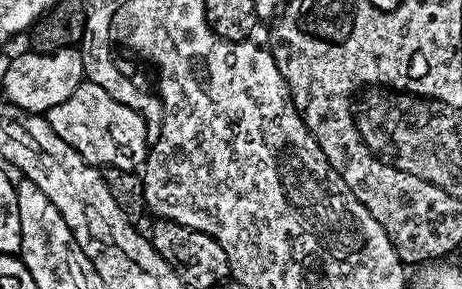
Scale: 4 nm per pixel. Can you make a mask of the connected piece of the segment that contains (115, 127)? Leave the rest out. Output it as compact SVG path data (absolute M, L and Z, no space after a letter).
M82 80L81 86L71 96L49 109L47 120L55 135L59 135L63 143L75 147L75 151L79 151L89 165L134 171L144 166L151 134L145 128L143 119L131 111L131 107L111 99L111 95L95 83Z

